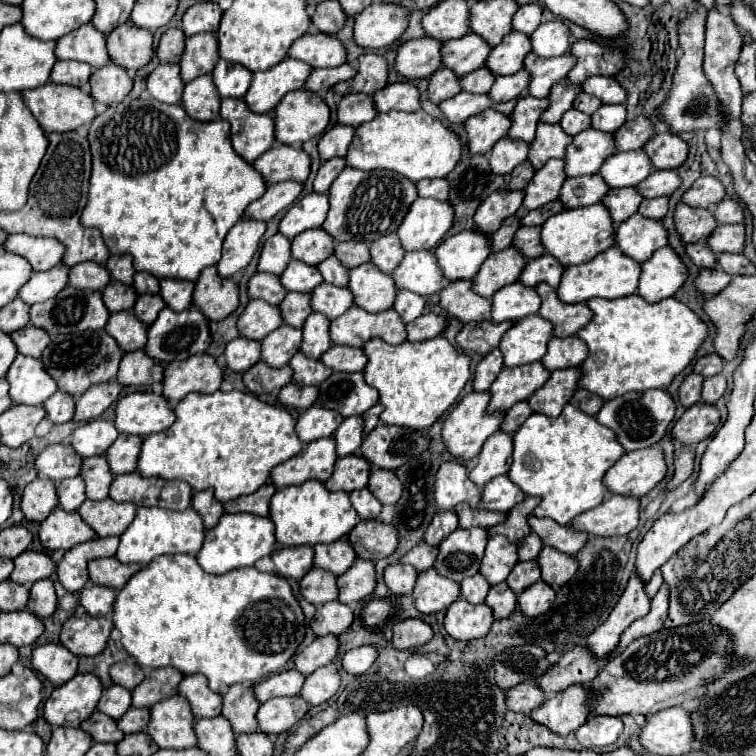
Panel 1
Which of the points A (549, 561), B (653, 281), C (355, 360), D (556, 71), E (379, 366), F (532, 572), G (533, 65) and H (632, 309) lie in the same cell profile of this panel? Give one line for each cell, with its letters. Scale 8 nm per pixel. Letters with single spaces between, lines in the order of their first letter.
A
B
C
D G
E
F
H

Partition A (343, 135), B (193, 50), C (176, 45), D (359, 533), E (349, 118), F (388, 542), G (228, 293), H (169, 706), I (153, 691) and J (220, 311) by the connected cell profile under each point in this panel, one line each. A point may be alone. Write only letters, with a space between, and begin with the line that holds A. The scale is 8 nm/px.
A
B
C
D F
E
G J
H
I

